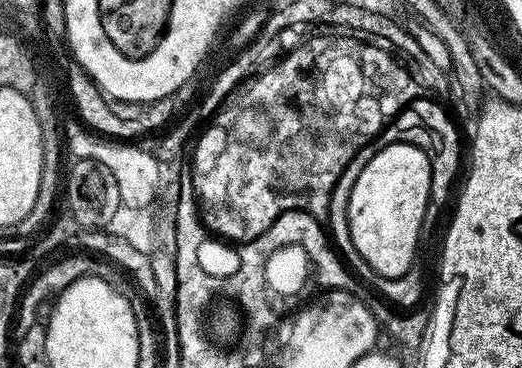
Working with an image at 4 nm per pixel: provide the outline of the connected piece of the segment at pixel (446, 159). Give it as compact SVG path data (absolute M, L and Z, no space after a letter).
M425 105L422 109L407 111L407 115L403 115L403 119L399 119L399 123L395 123L395 127L391 127L391 131L387 131L387 135L378 136L377 146L361 152L355 159L355 163L352 163L351 167L344 172L343 179L338 181L332 198L332 208L325 214L325 227L333 240L335 251L338 252L343 263L357 280L362 281L364 277L375 271L367 264L365 257L361 257L361 253L357 253L357 245L353 245L353 237L349 233L349 221L347 220L349 193L353 189L357 177L361 177L361 169L365 169L365 165L369 165L371 158L381 149L385 149L388 143L411 143L414 147L425 151L431 162L430 199L450 200L453 195L451 182L454 181L455 174L459 171L459 141L461 141L461 131L451 131L452 125L454 123L447 123L447 119L443 119L443 111L439 111L439 107Z

